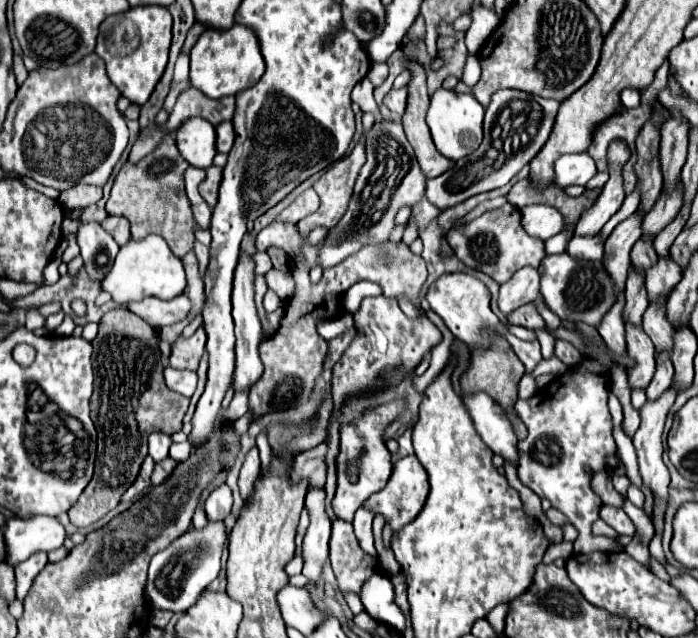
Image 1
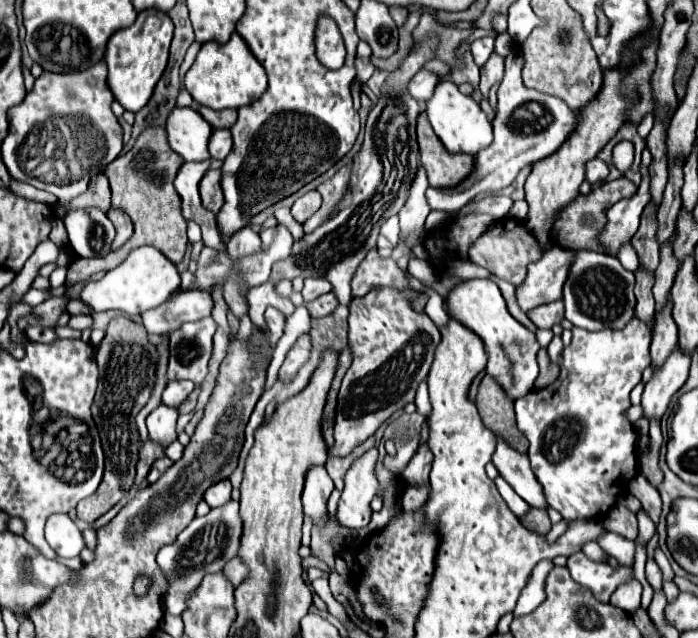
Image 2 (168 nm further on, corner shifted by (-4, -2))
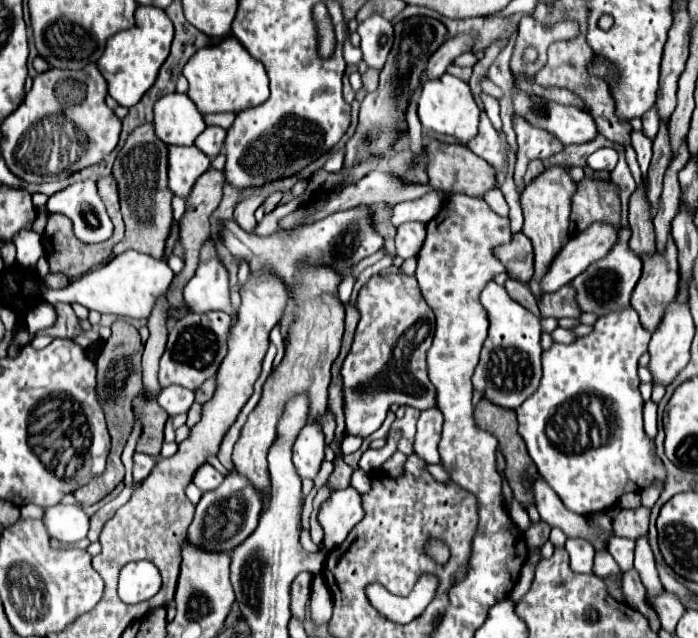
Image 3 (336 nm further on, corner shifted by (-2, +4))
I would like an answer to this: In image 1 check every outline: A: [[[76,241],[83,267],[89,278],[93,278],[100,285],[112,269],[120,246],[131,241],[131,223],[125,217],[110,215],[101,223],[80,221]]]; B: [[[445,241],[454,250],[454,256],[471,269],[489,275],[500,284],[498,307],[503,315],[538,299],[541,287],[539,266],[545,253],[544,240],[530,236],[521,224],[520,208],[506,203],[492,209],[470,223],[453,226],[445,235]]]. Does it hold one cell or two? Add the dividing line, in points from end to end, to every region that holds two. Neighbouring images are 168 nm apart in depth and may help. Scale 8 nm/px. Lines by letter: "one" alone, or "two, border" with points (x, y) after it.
A: two, border (101, 223), (103, 228), (119, 246)
B: two, border (538, 268), (531, 265), (522, 266), (500, 285)

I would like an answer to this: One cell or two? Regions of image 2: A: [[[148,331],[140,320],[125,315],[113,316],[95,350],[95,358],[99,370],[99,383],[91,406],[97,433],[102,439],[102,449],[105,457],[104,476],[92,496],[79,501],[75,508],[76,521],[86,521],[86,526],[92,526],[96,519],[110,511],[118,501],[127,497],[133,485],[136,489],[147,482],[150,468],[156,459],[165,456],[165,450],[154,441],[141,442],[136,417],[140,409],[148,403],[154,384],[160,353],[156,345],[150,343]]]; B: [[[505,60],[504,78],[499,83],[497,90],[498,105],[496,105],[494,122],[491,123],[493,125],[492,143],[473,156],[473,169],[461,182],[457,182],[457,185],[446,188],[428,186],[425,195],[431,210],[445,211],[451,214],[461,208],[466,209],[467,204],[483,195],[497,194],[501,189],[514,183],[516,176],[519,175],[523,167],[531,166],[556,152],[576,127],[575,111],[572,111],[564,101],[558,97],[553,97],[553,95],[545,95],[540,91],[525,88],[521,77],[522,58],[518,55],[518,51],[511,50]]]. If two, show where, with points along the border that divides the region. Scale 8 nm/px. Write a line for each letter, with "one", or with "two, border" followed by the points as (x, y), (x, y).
A: two, border (143, 442), (139, 448), (134, 484)
B: one

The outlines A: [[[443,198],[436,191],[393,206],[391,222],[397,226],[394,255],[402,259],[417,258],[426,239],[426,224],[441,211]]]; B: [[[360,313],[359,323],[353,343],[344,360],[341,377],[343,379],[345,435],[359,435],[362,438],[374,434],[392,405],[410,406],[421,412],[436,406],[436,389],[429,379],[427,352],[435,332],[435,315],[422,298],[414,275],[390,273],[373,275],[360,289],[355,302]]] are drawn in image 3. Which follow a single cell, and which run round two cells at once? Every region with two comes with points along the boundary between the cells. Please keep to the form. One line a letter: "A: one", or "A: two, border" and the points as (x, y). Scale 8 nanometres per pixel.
A: two, border (425, 224), (418, 220), (413, 220), (404, 221), (397, 226)
B: one

